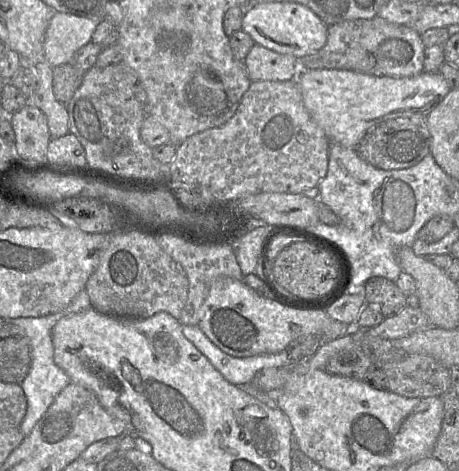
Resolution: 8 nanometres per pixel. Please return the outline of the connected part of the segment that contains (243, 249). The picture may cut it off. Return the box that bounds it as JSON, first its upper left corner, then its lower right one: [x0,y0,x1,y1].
[231,224,270,279]

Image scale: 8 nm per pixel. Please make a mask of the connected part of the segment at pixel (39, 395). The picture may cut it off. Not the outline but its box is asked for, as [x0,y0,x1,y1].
[5,312,71,437]

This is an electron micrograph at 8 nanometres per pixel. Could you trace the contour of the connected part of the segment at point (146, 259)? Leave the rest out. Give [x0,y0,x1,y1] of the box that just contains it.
[85,232,189,320]

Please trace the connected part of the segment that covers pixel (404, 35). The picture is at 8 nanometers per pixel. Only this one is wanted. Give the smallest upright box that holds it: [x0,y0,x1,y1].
[299,16,425,77]

